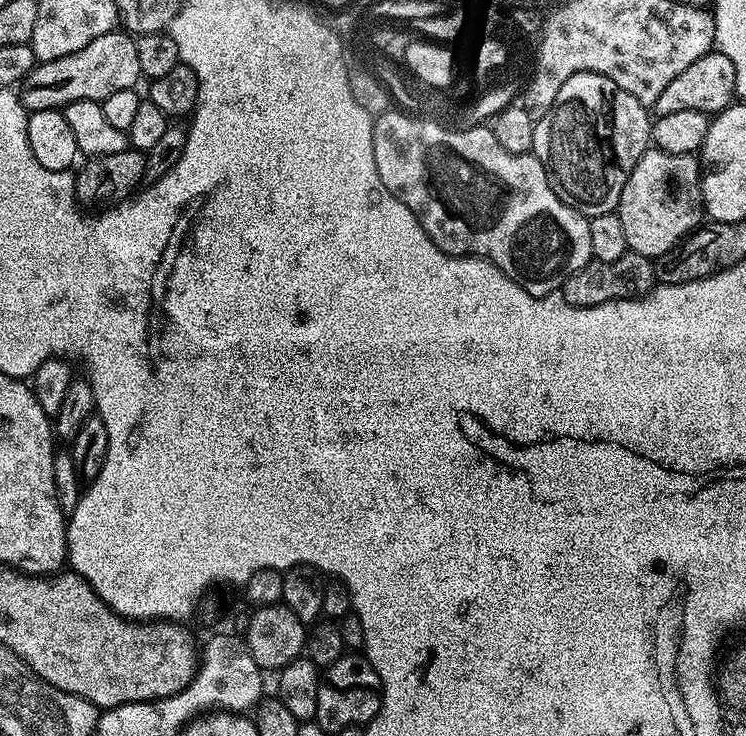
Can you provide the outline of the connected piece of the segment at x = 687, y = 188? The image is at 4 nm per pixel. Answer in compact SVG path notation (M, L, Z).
M649 147L626 178L626 186L622 186L618 215L631 251L655 258L677 247L685 236L701 227L706 216L701 161L695 155L670 154Z

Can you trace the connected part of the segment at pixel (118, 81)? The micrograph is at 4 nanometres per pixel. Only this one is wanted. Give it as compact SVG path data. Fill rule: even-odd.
M113 30L102 34L102 38L94 38L90 46L74 50L74 54L66 54L66 58L37 63L22 82L22 99L29 112L51 108L62 110L70 102L105 100L117 90L136 88L141 80L135 39L127 31Z

